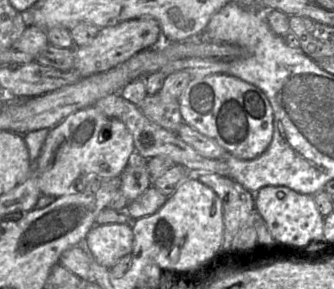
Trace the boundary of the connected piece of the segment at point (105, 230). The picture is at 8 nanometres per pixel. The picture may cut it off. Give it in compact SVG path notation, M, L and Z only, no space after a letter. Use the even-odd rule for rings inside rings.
M131 224L95 225L83 247L100 265L111 269L124 256L132 253L134 235Z

